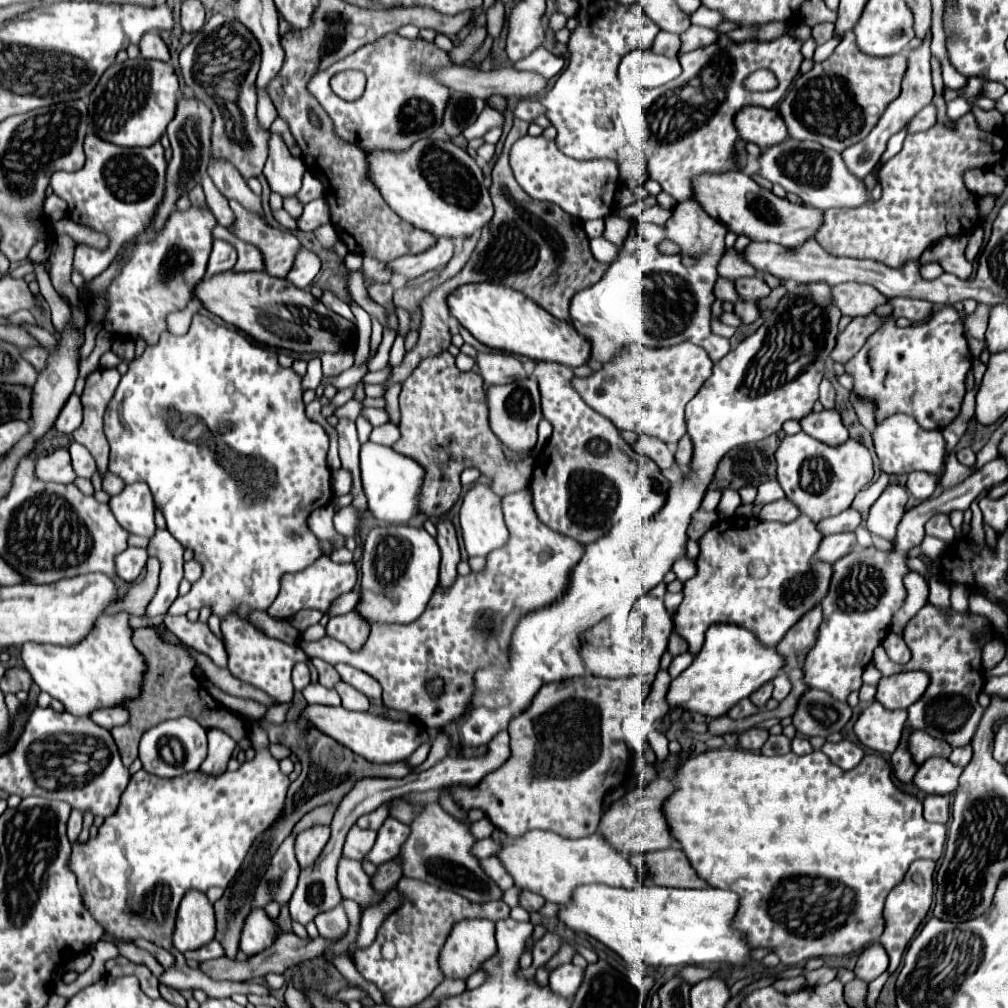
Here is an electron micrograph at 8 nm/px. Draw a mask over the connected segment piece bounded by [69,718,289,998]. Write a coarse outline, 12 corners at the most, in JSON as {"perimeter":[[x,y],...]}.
{"perimeter":[[255,758],[221,776],[139,770],[95,838],[73,842],[83,904],[119,942],[173,950],[189,888],[225,888],[283,810],[289,778]]}

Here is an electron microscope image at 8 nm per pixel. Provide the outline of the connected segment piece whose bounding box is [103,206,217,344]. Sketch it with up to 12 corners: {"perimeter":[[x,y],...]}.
{"perimeter":[[173,212],[133,244],[103,326],[157,342],[205,276],[217,220]]}

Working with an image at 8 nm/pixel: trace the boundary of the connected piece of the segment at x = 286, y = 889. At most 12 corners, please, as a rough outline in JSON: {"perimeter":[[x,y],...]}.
{"perimeter":[[295,834],[283,840],[255,890],[253,908],[289,902],[297,878]]}

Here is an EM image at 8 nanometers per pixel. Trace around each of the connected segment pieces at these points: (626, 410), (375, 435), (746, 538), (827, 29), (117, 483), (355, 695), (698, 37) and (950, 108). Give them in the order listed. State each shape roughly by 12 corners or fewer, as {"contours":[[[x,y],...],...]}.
{"contours":[[[623,346],[571,386],[619,430],[677,444],[713,362]],[[393,422],[375,426],[371,440],[393,446],[401,432]],[[735,516],[699,540],[675,630],[777,646],[827,596],[823,534]],[[829,22],[813,28],[817,44],[825,44],[833,38],[835,26]],[[113,474],[103,480],[103,490],[117,496],[125,482]],[[339,680],[335,690],[347,710],[369,710],[369,700],[347,682]],[[691,26],[681,34],[681,52],[717,42],[717,30]],[[963,98],[945,102],[951,120],[969,112],[969,104]]]}

